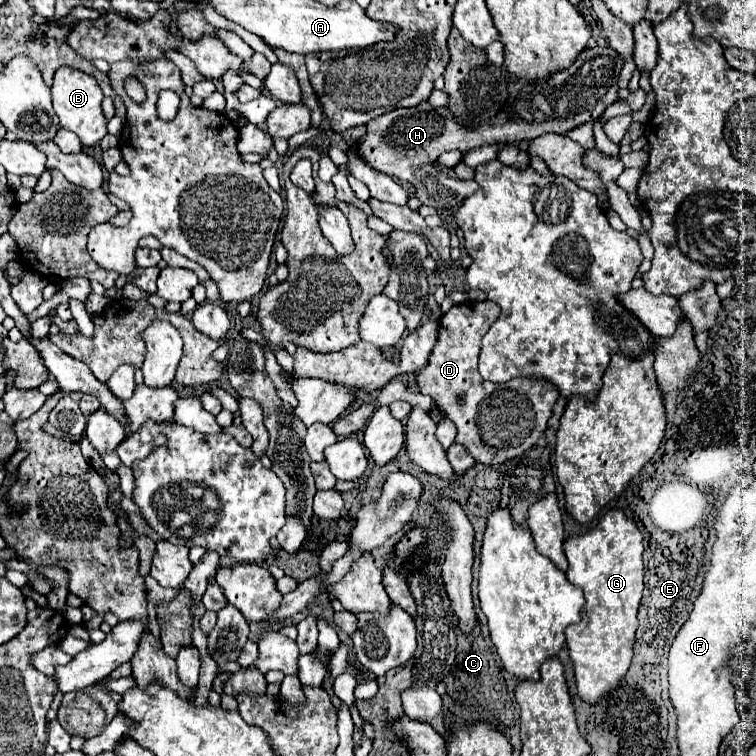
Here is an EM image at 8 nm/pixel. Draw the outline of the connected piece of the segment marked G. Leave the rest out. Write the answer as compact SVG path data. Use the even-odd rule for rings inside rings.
M620 509L608 511L588 533L564 541L570 563L568 581L584 591L586 605L582 621L566 629L566 643L574 663L578 695L584 703L596 705L622 681L632 665L634 635L638 629L638 605L644 591L642 533Z

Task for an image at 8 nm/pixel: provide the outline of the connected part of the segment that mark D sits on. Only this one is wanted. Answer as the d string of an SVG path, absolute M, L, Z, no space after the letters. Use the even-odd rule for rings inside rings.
M468 301L454 305L440 319L440 335L434 345L428 365L416 377L420 393L434 399L442 417L456 425L456 441L482 465L502 465L526 453L546 431L552 407L558 401L558 391L542 379L512 379L506 383L484 381L478 373L480 341L498 319L500 309L494 301Z

